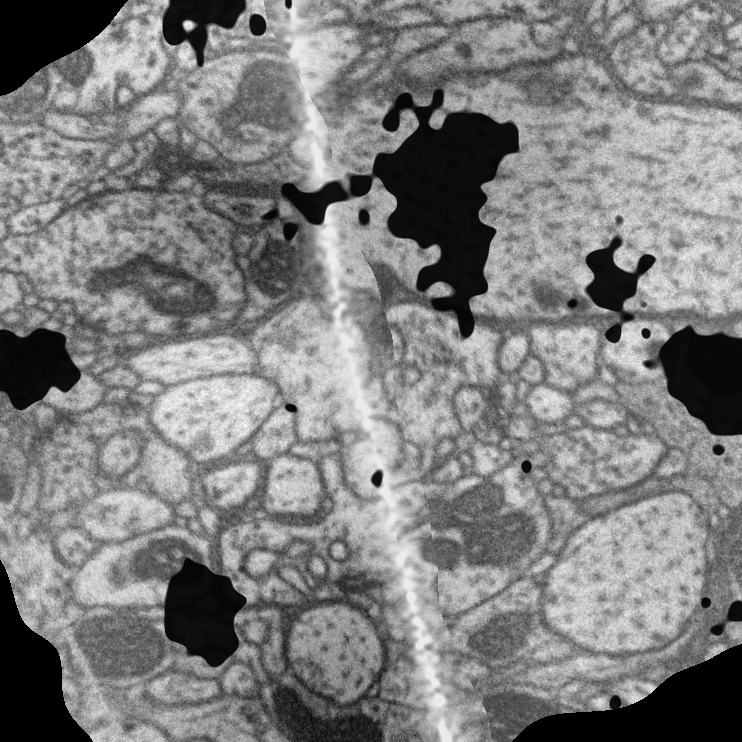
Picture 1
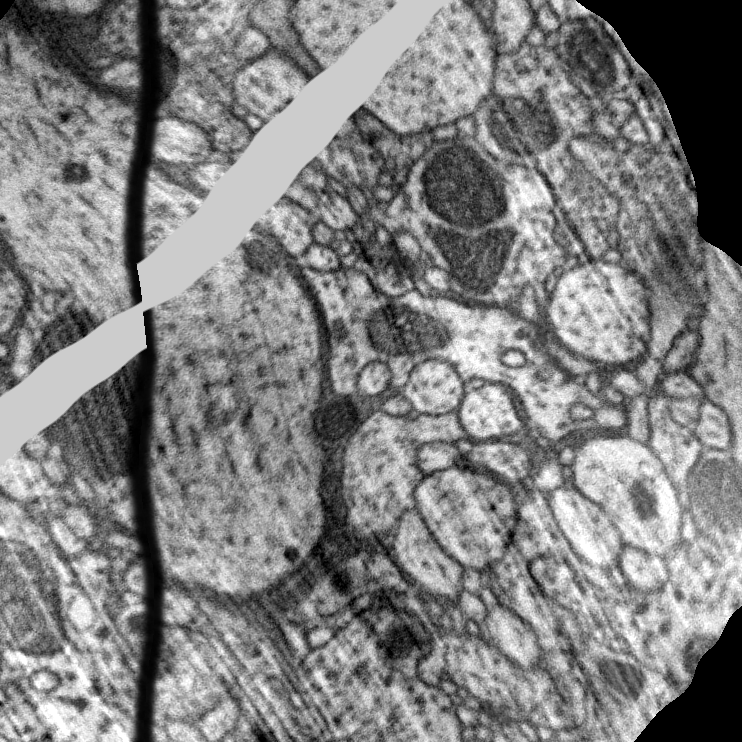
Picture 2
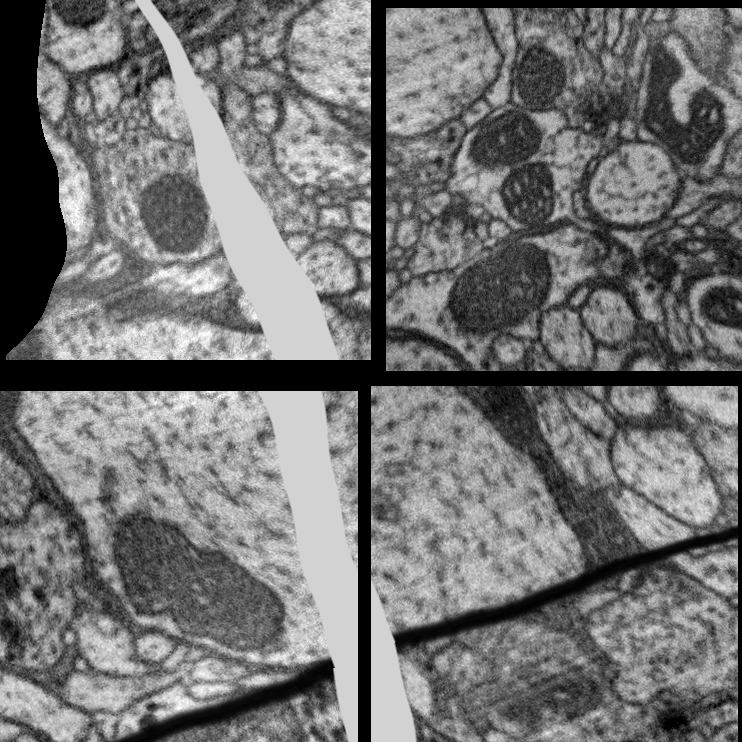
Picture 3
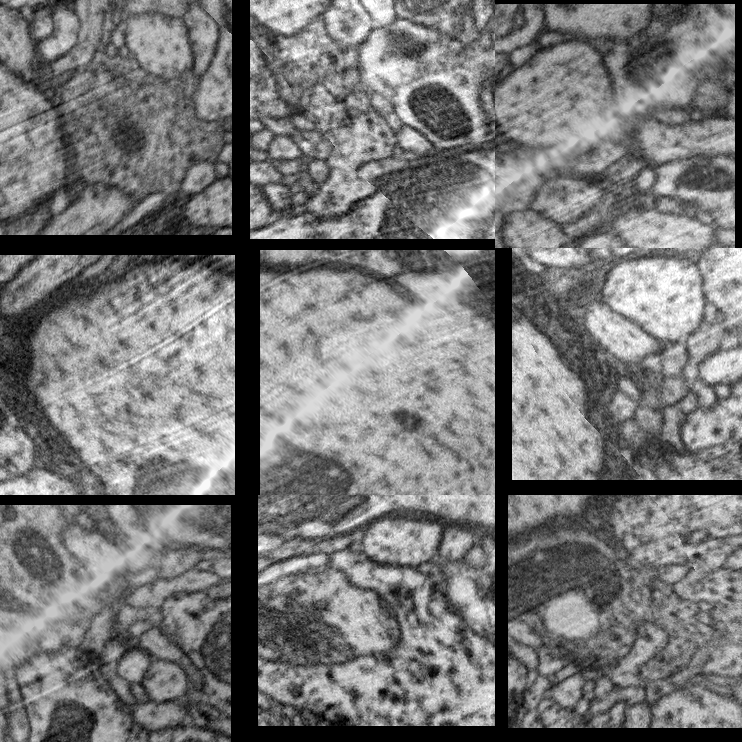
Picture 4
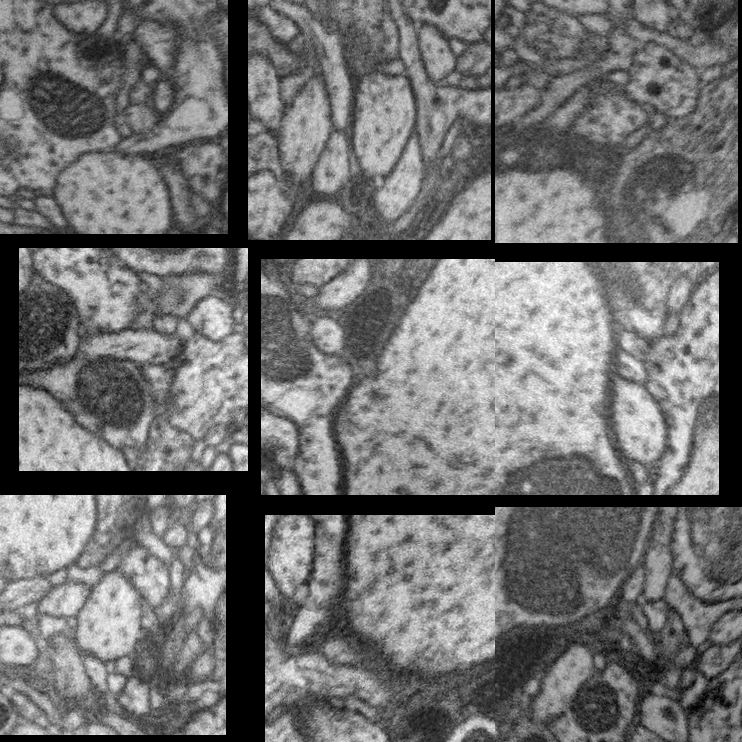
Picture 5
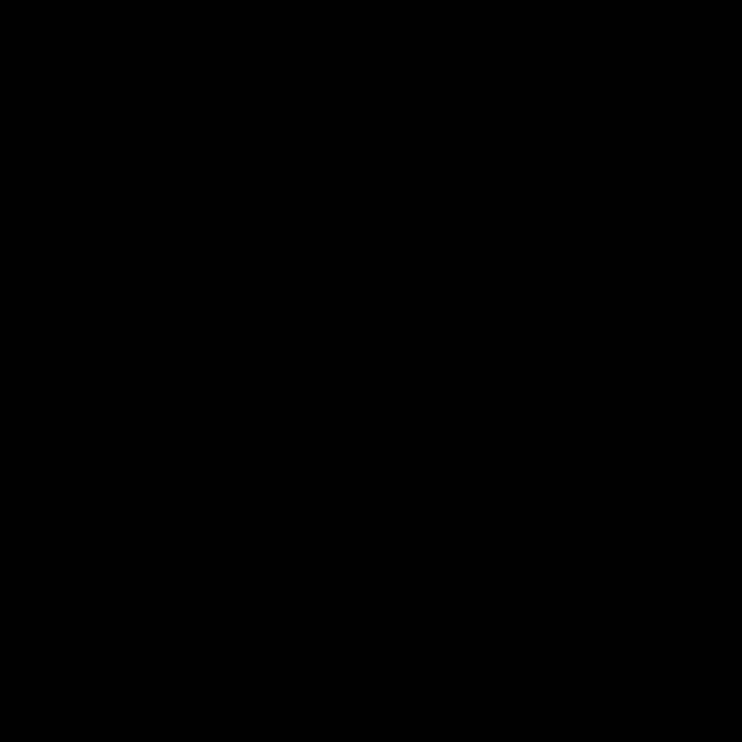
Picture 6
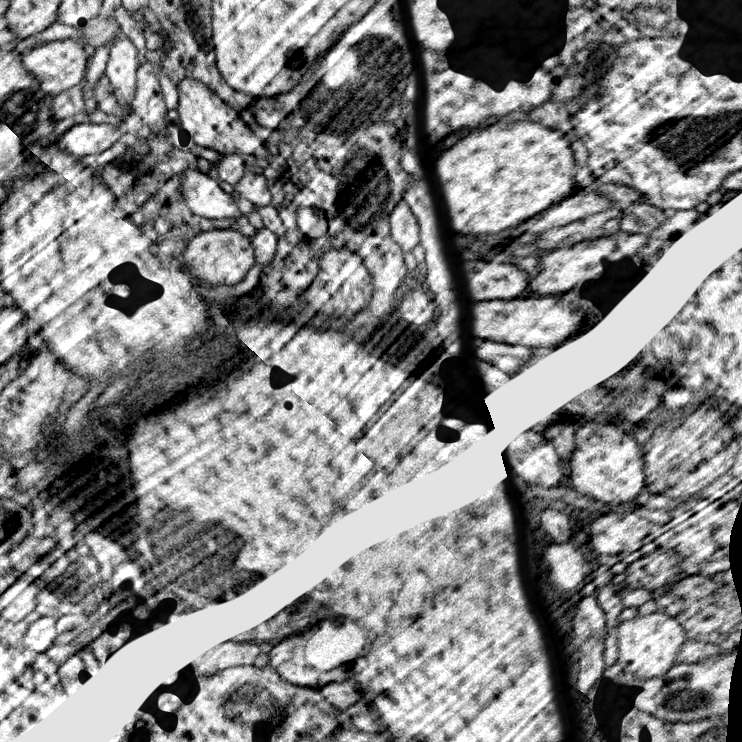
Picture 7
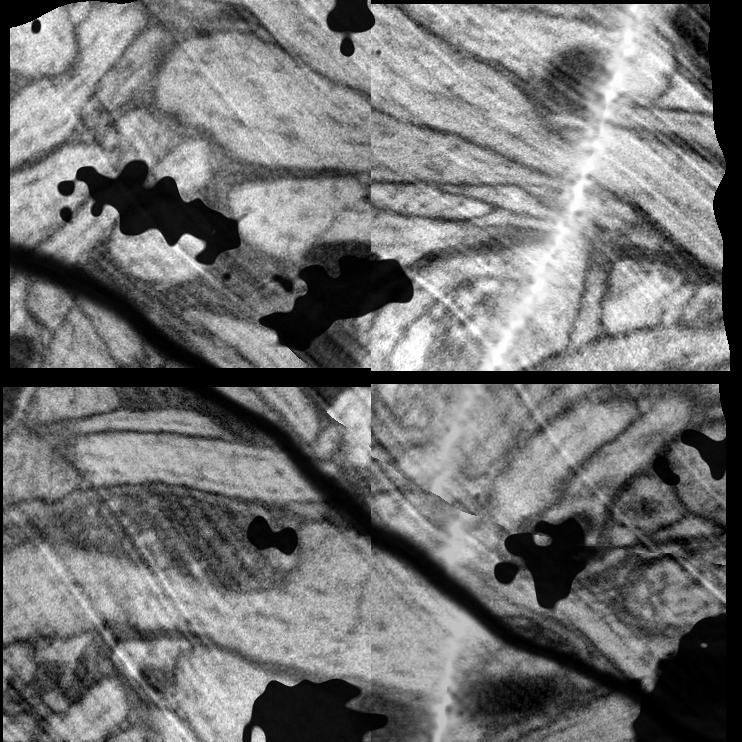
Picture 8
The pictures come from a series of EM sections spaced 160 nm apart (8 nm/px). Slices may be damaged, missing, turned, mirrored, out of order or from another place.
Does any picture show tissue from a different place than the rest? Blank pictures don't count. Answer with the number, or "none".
8

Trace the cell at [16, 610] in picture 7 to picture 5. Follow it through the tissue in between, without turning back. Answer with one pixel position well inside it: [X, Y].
[664, 717]

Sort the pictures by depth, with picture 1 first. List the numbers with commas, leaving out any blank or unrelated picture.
1, 2, 3, 4, 5, 7

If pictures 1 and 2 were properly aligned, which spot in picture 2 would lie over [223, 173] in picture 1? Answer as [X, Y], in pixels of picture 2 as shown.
[262, 672]

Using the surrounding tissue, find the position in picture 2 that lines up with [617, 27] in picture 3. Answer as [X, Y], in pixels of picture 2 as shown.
[653, 138]

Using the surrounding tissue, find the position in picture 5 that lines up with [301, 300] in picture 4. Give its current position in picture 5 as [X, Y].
[365, 462]

